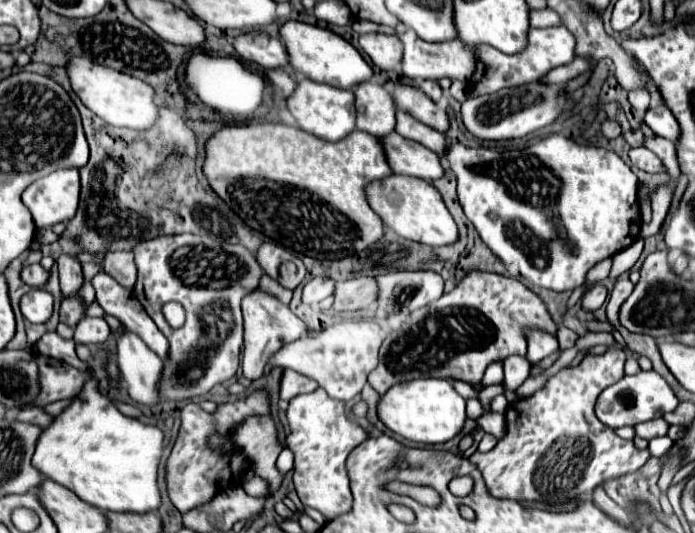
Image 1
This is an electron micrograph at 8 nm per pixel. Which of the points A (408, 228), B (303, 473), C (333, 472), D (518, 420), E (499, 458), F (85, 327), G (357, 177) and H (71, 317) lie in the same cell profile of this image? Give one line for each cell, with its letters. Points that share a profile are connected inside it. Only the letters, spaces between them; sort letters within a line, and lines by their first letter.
A
B C
D E
F
G
H

